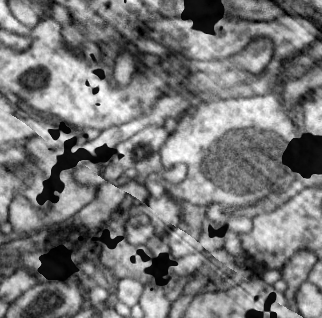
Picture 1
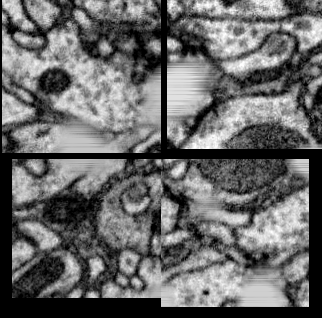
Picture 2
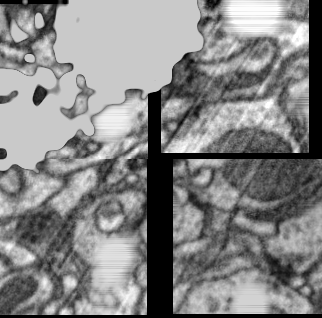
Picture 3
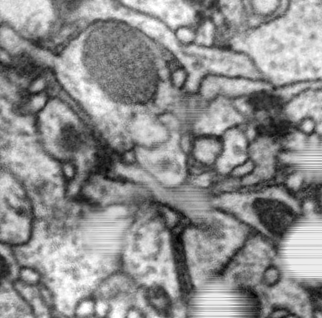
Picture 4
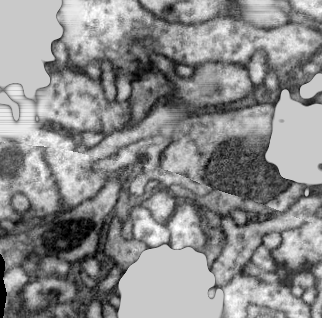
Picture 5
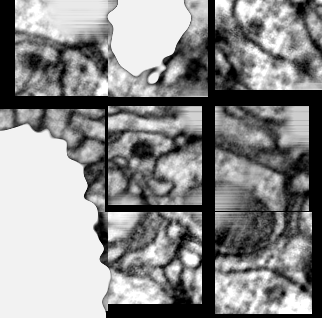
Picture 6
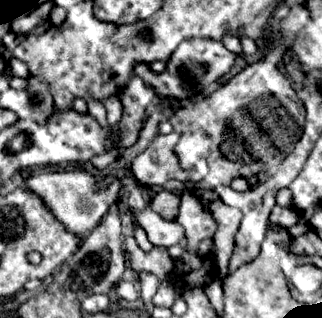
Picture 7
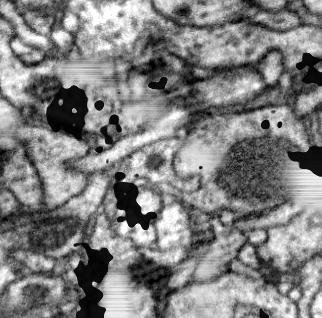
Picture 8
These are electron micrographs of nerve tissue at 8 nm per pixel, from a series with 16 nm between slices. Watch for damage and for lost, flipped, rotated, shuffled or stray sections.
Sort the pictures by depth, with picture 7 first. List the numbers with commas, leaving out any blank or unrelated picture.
7, 4, 5, 8, 6, 1, 3, 2

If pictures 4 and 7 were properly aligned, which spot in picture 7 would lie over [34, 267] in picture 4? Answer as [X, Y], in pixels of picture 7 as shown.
[67, 21]

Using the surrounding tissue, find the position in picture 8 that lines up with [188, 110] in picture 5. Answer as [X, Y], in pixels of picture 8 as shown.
[202, 112]

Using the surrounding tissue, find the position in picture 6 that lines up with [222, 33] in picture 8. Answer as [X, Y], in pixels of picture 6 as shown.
[278, 66]

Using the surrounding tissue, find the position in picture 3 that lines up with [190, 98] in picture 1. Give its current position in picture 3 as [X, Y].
[191, 100]

